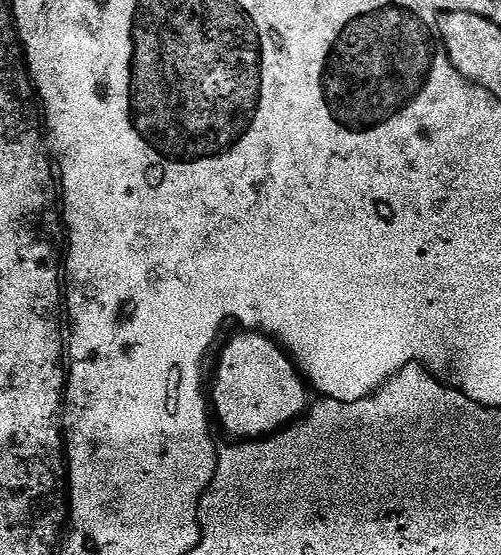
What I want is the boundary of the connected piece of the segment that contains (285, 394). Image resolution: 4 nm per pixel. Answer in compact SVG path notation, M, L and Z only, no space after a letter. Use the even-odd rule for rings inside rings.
M235 337L223 349L223 361L215 365L215 417L227 433L240 433L243 437L259 437L262 433L275 433L279 425L287 425L303 413L307 397L303 394L303 381L295 377L295 365L267 337Z

